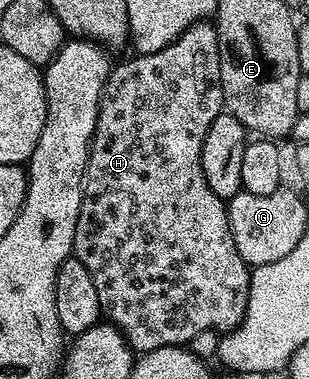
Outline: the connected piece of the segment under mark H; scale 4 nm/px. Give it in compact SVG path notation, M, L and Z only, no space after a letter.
M209 20L197 21L195 25L185 29L168 47L155 53L143 53L131 58L131 61L126 61L123 65L115 64L111 68L106 86L102 88L96 131L90 141L86 175L82 178L82 202L80 215L76 219L73 256L77 257L80 263L84 263L84 267L88 267L88 275L92 275L92 284L96 286L96 296L100 299L102 317L126 336L135 354L141 355L156 347L185 346L200 331L214 329L219 335L225 335L237 325L241 325L248 307L252 269L246 264L240 251L236 251L236 243L232 239L226 214L227 202L218 197L216 191L212 191L212 187L208 187L208 179L204 179L202 166L204 135L208 135L208 127L212 127L212 119L216 119L224 112L217 28Z

